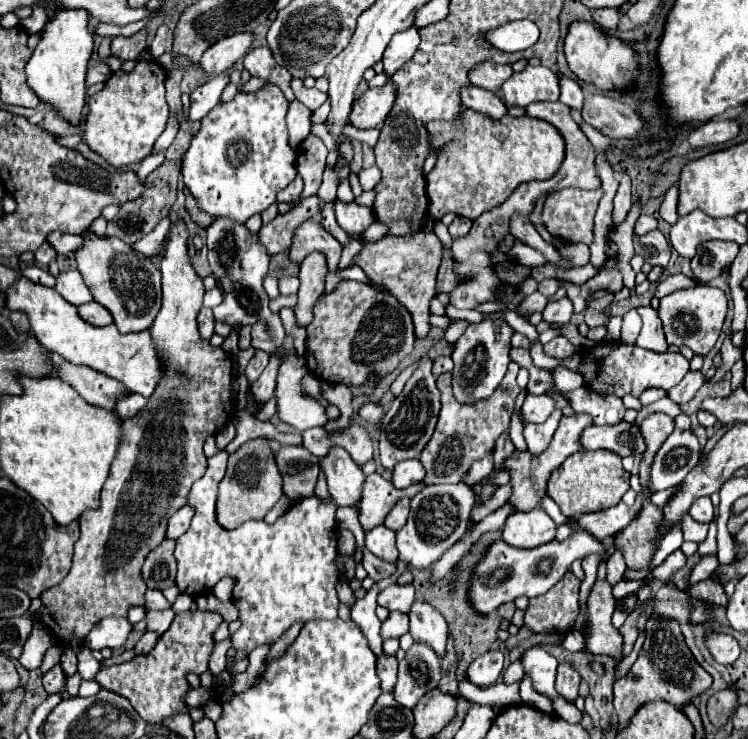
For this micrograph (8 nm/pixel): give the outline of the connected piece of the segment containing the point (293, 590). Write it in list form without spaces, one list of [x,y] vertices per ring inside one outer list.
[[[227,451],[217,453],[209,459],[207,473],[193,483],[189,491],[189,505],[195,507],[195,517],[185,535],[177,539],[175,559],[177,559],[177,587],[181,593],[197,597],[205,593],[205,589],[213,589],[223,577],[231,577],[235,581],[233,587],[233,603],[239,609],[239,621],[243,623],[237,633],[233,633],[233,649],[251,653],[261,645],[275,643],[293,623],[313,621],[313,619],[339,619],[339,597],[337,583],[341,573],[337,569],[337,523],[335,523],[335,505],[323,503],[319,497],[307,497],[295,501],[275,523],[261,521],[245,521],[237,529],[225,529],[219,525],[215,515],[217,501],[217,485],[225,477],[227,467]]]

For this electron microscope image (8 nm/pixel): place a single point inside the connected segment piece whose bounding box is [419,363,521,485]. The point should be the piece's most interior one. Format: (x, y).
(465, 433)

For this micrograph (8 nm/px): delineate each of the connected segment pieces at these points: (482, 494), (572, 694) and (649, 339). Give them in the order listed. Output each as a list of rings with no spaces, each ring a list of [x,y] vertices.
[[[491,475],[489,477],[483,477],[479,483],[473,485],[473,493],[475,493],[475,507],[483,505],[485,501],[489,501],[495,493],[497,485],[491,481]]]
[[[559,665],[557,669],[557,681],[555,681],[555,689],[559,691],[559,695],[563,695],[567,701],[575,701],[579,695],[579,683],[581,677],[575,669],[571,669],[569,665]]]
[[[639,307],[637,313],[643,319],[643,329],[637,339],[637,345],[643,349],[651,349],[651,351],[667,351],[667,341],[663,335],[659,311],[653,307]]]

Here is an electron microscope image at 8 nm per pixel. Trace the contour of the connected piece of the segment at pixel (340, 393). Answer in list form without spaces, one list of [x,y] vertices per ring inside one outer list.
[[[321,383],[323,387],[323,399],[337,405],[341,411],[341,417],[337,421],[329,421],[325,425],[327,431],[337,431],[341,427],[349,427],[349,419],[351,419],[351,391],[345,385],[329,385],[329,383]]]

